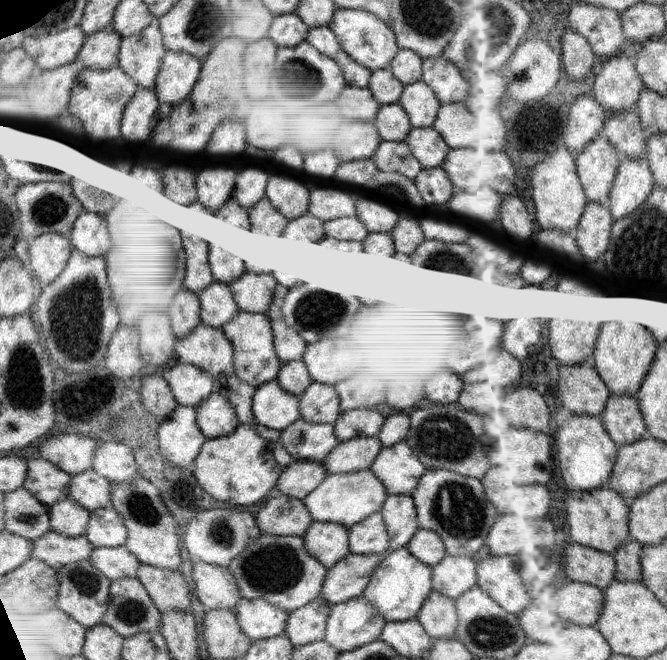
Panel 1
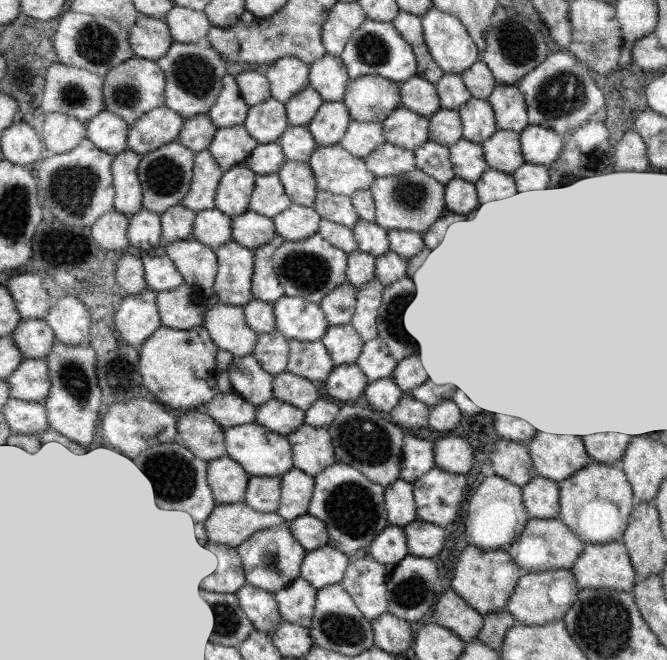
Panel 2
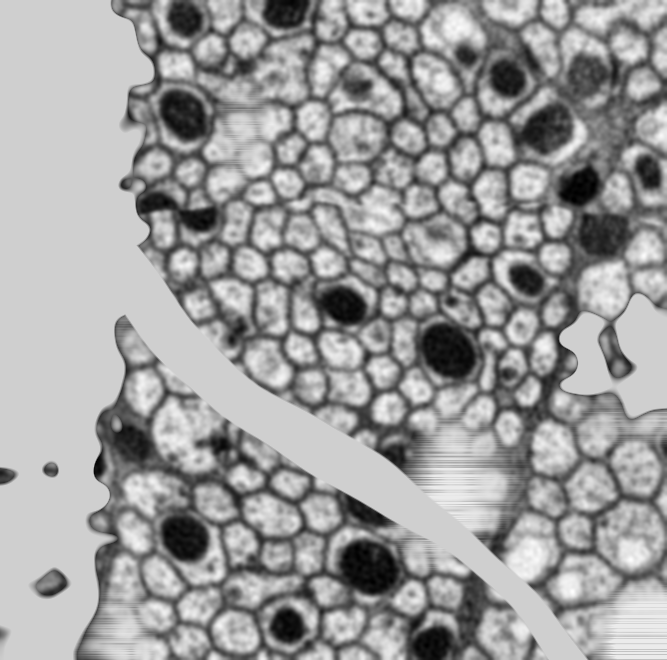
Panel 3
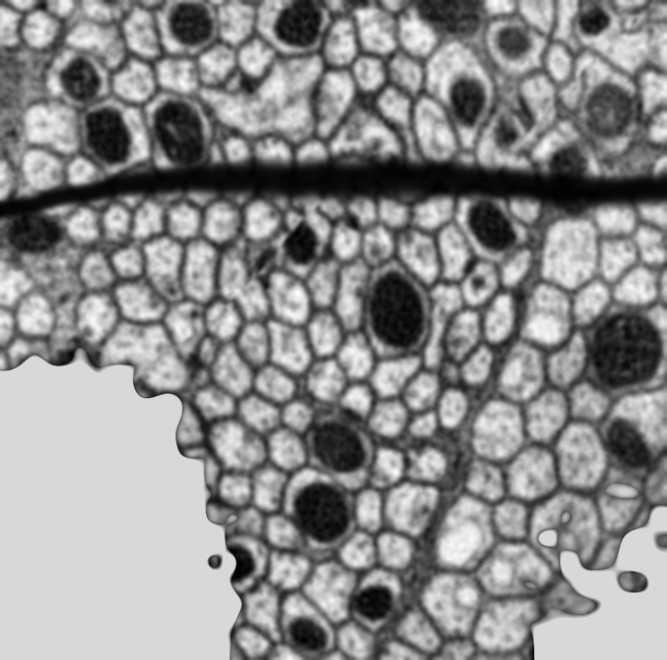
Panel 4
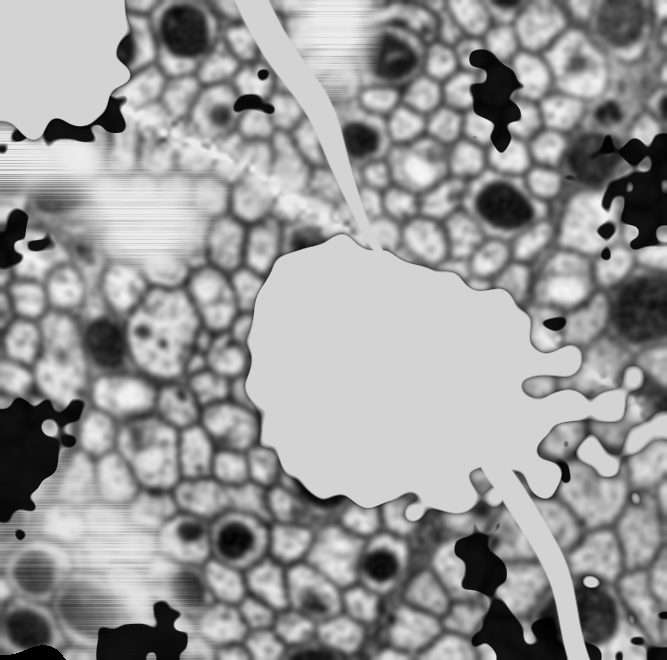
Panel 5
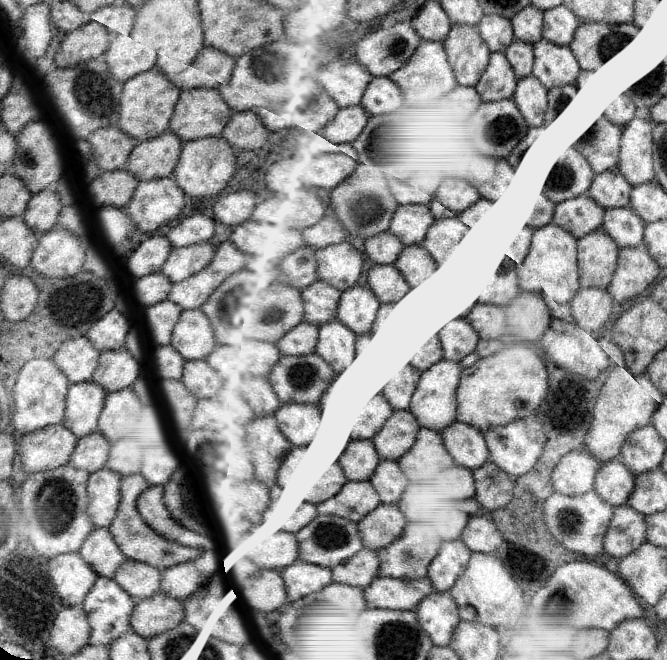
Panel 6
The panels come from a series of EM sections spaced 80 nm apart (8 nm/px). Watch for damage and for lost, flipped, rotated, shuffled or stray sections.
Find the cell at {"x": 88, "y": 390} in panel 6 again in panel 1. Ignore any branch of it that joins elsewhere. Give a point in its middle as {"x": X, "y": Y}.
{"x": 440, "y": 74}

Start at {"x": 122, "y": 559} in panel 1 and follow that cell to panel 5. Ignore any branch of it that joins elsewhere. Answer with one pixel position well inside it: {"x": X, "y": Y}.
{"x": 14, "y": 379}

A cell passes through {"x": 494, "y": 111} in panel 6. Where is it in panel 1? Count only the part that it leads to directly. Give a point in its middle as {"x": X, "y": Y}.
{"x": 400, "y": 585}

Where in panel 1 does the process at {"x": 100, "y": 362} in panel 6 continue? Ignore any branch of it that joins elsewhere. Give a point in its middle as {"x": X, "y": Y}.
{"x": 459, "y": 128}

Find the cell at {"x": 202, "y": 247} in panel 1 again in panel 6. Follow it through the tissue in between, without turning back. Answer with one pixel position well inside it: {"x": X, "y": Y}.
{"x": 378, "y": 526}

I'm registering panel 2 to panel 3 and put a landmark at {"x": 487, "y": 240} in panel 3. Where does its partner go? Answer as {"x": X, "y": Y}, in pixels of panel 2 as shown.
{"x": 462, "y": 202}

